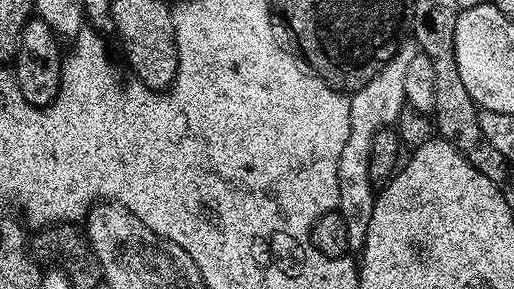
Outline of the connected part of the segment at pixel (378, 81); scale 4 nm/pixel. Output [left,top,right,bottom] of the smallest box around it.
[339,40,419,251]

